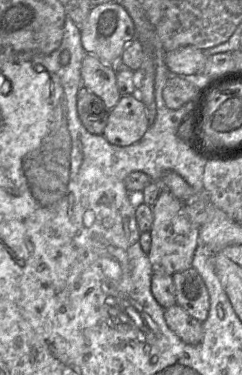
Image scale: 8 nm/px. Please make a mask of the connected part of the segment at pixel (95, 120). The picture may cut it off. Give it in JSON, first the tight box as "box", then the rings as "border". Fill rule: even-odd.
{"box":[77,86,109,135],"border":[[[83,86],[79,89],[77,112],[82,124],[89,133],[94,135],[103,134],[109,111],[97,95]]]}

